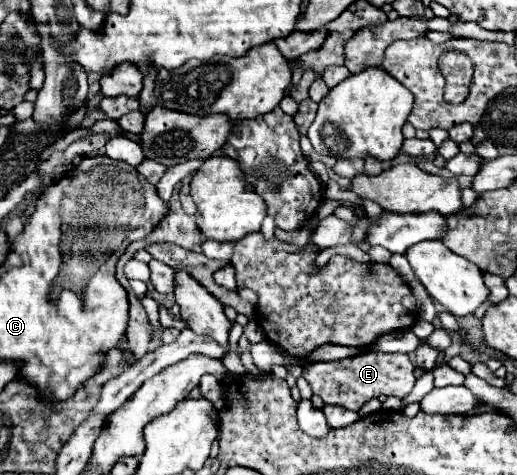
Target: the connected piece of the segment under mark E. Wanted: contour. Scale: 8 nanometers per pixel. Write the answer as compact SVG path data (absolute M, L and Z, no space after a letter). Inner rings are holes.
M364 351L354 357L330 363L306 363L302 377L310 383L312 393L322 397L324 403L342 405L350 411L360 411L370 399L376 399L380 395L400 399L408 395L416 383L414 365L408 355L382 351Z

